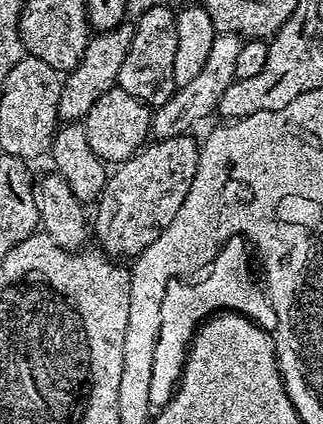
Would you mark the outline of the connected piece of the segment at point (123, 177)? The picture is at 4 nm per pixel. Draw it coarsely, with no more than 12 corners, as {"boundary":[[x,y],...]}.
{"boundary":[[190,133],[148,141],[108,173],[93,238],[134,260],[197,176]]}

